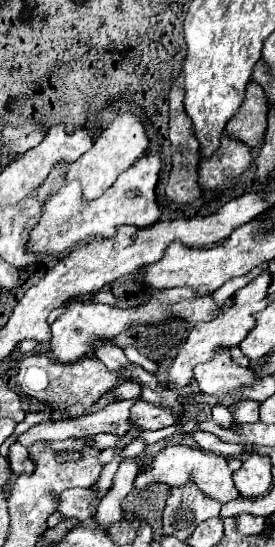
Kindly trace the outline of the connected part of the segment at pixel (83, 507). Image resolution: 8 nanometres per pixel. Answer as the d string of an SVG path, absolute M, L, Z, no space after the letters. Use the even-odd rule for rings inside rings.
M70 488L62 494L56 494L56 512L64 516L64 520L76 520L76 528L80 528L86 520L96 516L100 506L100 498L94 488Z

